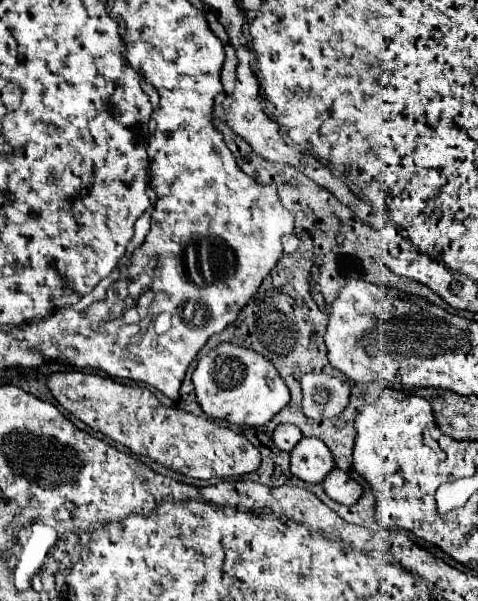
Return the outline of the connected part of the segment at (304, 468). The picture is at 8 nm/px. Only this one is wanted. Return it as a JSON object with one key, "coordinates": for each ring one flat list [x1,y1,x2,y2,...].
{"coordinates":[[303,437,291,451,291,473,307,483,321,483,333,467,329,447,317,437]]}

